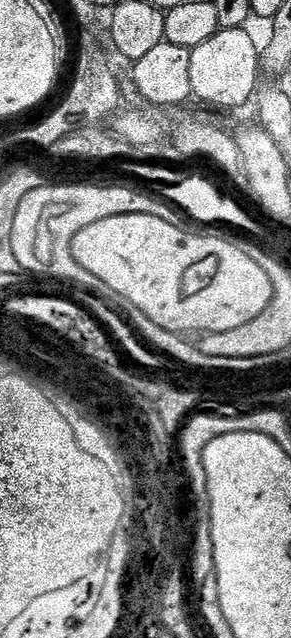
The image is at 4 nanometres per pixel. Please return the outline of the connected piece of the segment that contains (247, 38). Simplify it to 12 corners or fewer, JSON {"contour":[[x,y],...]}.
{"contour":[[221,28],[190,54],[190,90],[212,108],[257,95],[262,48]]}

